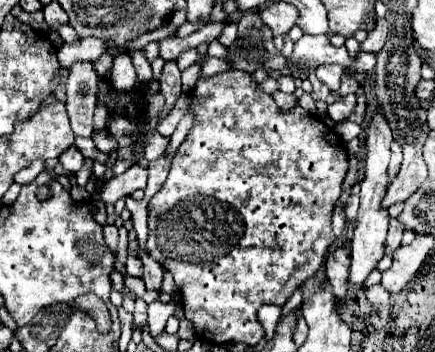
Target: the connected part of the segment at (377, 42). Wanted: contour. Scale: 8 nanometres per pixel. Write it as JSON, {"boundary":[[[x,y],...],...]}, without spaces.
{"boundary":[[[378,18],[374,30],[370,30],[368,38],[360,44],[360,50],[362,52],[372,52],[372,54],[380,52],[382,46],[386,44],[386,40],[388,40],[388,30],[390,30],[390,24],[386,22],[386,18]]]}

